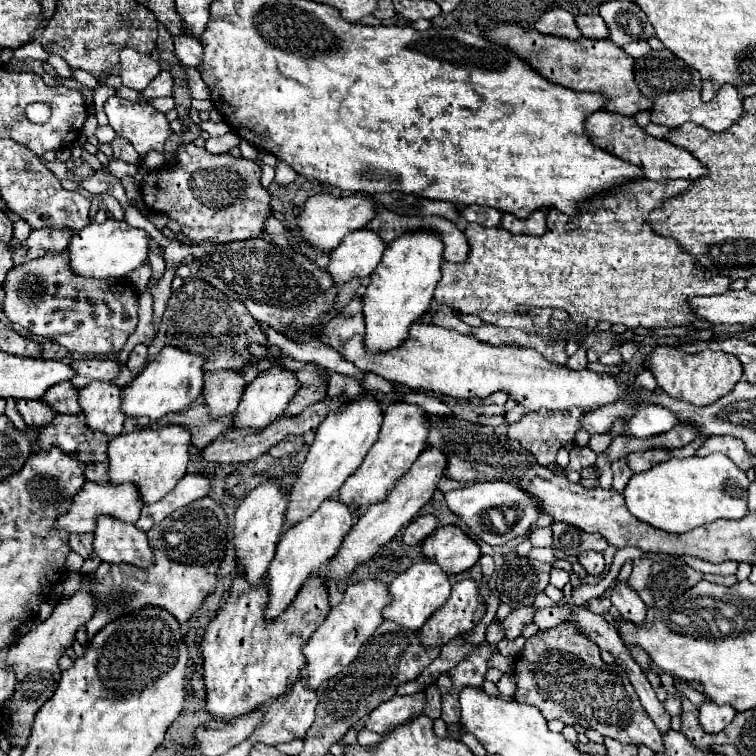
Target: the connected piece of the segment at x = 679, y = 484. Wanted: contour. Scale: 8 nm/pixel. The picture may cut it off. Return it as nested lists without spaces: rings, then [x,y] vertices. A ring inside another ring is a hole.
[[[710,454],[704,458],[690,456],[684,460],[672,458],[660,462],[646,472],[634,474],[622,494],[632,516],[658,530],[682,534],[720,518],[744,518],[748,512],[748,486],[746,474],[730,458],[724,454]]]

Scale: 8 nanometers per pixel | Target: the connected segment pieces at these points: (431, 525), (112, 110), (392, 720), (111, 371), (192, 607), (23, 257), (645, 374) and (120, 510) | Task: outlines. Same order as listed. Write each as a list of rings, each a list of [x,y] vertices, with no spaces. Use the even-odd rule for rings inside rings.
[[[432,514],[418,516],[416,520],[412,520],[412,522],[408,524],[408,528],[404,530],[404,538],[402,538],[402,540],[404,540],[406,544],[410,544],[410,546],[420,544],[424,538],[428,538],[428,536],[436,530],[436,526],[438,526],[436,516],[432,516]]]
[[[112,96],[104,104],[104,112],[114,132],[128,138],[140,156],[146,156],[152,148],[162,152],[166,138],[172,136],[166,116],[148,102],[130,102]]]
[[[424,694],[414,696],[394,696],[392,700],[380,704],[380,708],[374,708],[362,722],[364,728],[386,734],[392,728],[398,728],[404,724],[412,714],[420,714],[424,710]]]
[[[86,358],[86,360],[76,360],[70,364],[76,372],[76,376],[70,380],[72,386],[76,386],[78,390],[84,388],[86,384],[90,384],[92,380],[102,380],[102,382],[110,382],[118,376],[118,362],[116,360],[100,360],[100,358]]]
[[[204,496],[156,524],[148,532],[148,544],[154,552],[154,566],[134,568],[126,564],[100,564],[96,572],[88,576],[90,594],[96,600],[96,612],[86,624],[88,642],[104,628],[104,624],[110,624],[110,620],[148,606],[164,608],[172,612],[180,624],[186,622],[216,588],[216,570],[228,544],[228,516],[220,504]]]
[[[40,228],[40,230],[32,230],[30,236],[24,240],[24,244],[20,244],[14,254],[12,254],[12,262],[14,266],[26,264],[34,258],[44,256],[44,252],[48,254],[60,254],[66,250],[68,242],[72,238],[72,232],[64,232],[64,230],[52,230],[52,228]]]
[[[642,370],[642,372],[636,376],[634,384],[642,386],[642,388],[646,388],[646,390],[656,390],[656,380],[654,380],[654,376],[652,376],[650,370]]]
[[[86,482],[84,488],[78,492],[78,496],[72,498],[72,504],[70,504],[68,512],[56,518],[56,528],[68,530],[70,534],[94,532],[96,516],[100,516],[100,514],[106,514],[106,516],[112,516],[112,518],[118,518],[118,520],[134,524],[138,520],[138,516],[140,516],[140,510],[142,510],[142,504],[140,504],[140,496],[138,496],[136,486],[132,486],[132,484],[114,486],[114,484]]]

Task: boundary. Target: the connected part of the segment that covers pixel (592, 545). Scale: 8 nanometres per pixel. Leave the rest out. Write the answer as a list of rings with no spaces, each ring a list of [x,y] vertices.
[[[556,522],[552,524],[554,530],[554,548],[566,552],[568,556],[580,556],[586,550],[604,552],[608,548],[608,542],[600,534],[588,534],[576,526]]]

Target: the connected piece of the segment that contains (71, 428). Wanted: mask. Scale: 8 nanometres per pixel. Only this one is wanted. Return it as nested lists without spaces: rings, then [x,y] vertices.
[[[56,414],[48,426],[40,428],[32,454],[48,450],[50,446],[76,456],[82,464],[106,462],[108,458],[108,436],[88,428],[84,414]]]

